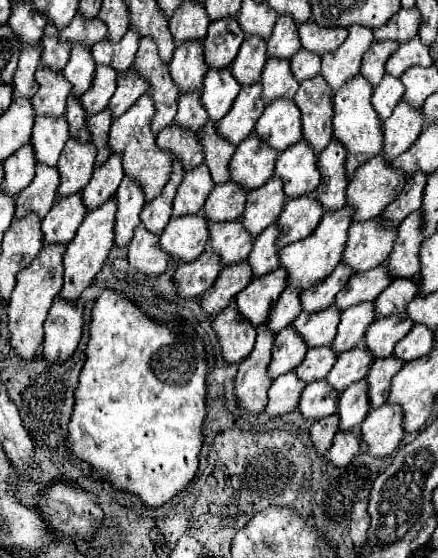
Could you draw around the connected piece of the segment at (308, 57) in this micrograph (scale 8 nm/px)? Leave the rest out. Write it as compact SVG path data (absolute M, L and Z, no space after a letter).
M300 50L298 54L294 54L294 58L290 60L290 68L292 74L298 82L302 80L310 80L314 76L318 76L320 70L320 56L318 54L308 54L308 50Z

